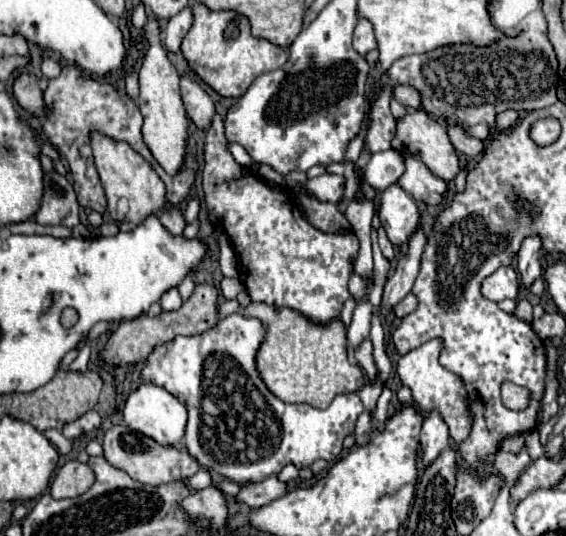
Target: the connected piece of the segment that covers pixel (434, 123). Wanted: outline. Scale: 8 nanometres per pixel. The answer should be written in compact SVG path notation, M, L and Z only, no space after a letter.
M416 110L412 114L406 114L400 122L396 122L396 136L392 140L392 148L396 148L396 150L404 148L404 150L418 154L420 160L430 168L430 172L446 182L454 180L460 172L460 160L458 160L456 148L452 146L444 124L440 124L438 120L428 116L424 110Z

